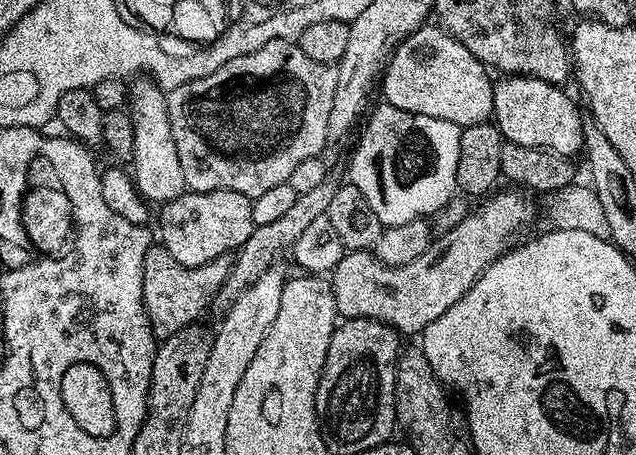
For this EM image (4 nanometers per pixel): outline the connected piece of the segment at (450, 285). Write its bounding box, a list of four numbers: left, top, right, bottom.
[329,189,531,336]

